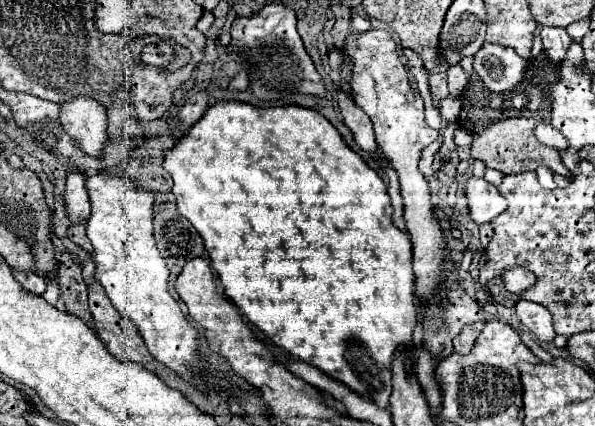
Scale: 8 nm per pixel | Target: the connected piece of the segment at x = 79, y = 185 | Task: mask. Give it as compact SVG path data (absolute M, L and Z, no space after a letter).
M69 171L67 183L65 183L65 193L63 193L63 205L65 205L65 213L71 221L71 225L77 225L91 217L91 205L89 205L89 197L87 197L87 189L85 189L85 177L81 173Z

